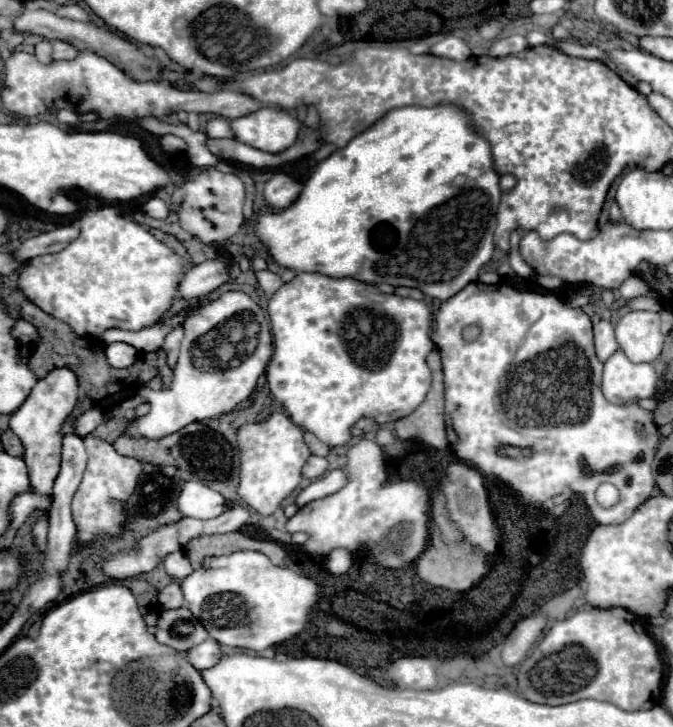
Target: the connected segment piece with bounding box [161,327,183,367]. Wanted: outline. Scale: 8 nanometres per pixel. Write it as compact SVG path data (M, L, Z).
M175 327L167 337L165 337L165 343L163 343L163 351L167 351L167 363L171 367L175 367L177 363L177 355L179 355L179 341L183 337L183 327Z

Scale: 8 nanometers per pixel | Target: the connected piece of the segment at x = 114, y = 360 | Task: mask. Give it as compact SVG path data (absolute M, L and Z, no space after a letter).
M111 343L105 347L105 357L113 367L131 367L137 359L137 349L127 343Z

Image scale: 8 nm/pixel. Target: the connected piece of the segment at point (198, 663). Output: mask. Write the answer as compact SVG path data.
M207 639L201 645L195 645L193 649L185 651L185 659L195 667L195 669L209 669L221 659L223 651L217 641Z

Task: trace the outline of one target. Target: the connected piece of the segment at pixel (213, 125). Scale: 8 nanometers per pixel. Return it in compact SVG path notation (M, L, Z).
M213 117L205 123L205 133L211 137L211 139L221 139L221 137L229 137L233 139L233 133L229 129L229 121L223 119L223 117Z

